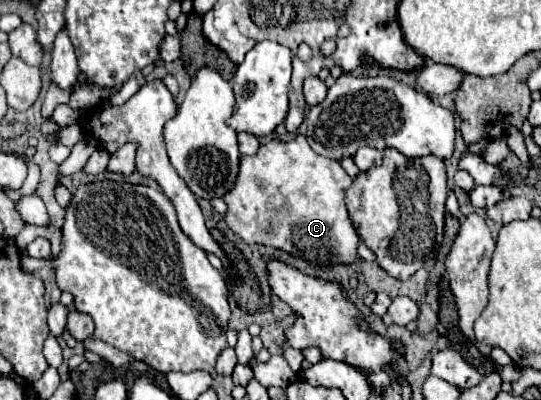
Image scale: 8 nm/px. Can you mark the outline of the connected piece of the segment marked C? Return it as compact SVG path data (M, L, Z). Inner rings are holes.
M297 135L293 141L279 141L273 139L259 147L255 155L241 155L237 183L233 183L233 191L229 195L223 195L223 201L227 203L225 223L231 227L231 231L241 237L245 243L259 243L267 247L277 247L283 251L289 251L293 255L301 255L311 263L355 263L359 259L357 245L359 235L355 233L347 207L345 207L345 189L353 183L353 179L343 171L339 161L327 159L323 155L317 155L305 135Z

